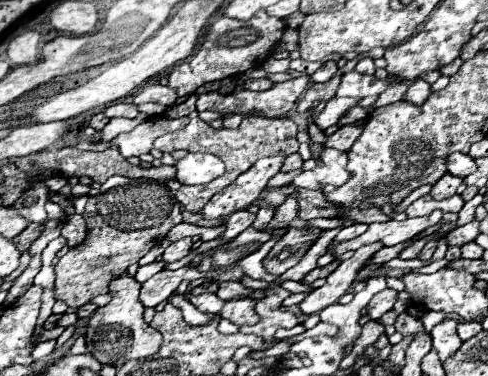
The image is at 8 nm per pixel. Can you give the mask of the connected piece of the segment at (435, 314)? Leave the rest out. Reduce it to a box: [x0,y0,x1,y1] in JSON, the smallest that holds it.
[419,311,465,333]

